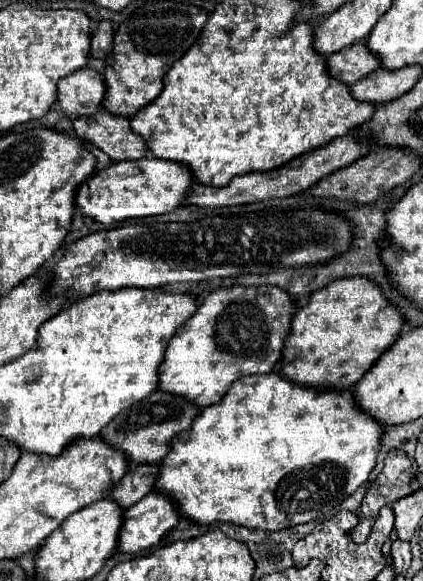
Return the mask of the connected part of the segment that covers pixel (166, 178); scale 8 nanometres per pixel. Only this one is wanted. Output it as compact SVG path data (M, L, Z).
M145 156L141 160L113 162L109 168L95 172L89 182L83 182L79 186L77 208L83 216L91 216L103 224L113 224L127 218L167 214L187 202L191 184L193 174L189 174L189 166L183 166L179 162L165 162L151 156Z

